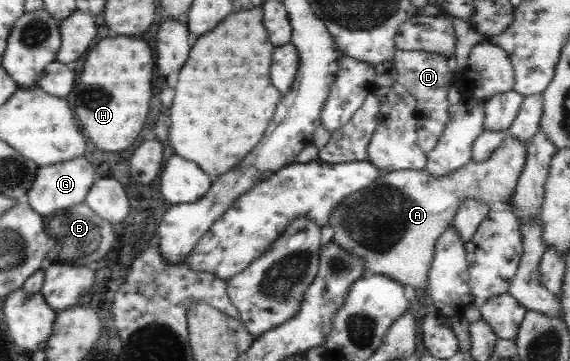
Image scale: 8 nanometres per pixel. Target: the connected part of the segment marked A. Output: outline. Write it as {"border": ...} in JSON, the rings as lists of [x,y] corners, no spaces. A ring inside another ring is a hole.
{"border":[[[511,133],[505,138],[491,157],[483,163],[469,161],[453,173],[447,173],[441,179],[433,179],[425,169],[402,169],[382,172],[379,178],[362,190],[346,195],[330,212],[326,225],[335,232],[332,241],[346,253],[360,258],[365,274],[380,274],[397,281],[401,286],[412,287],[426,301],[428,295],[428,276],[434,259],[437,239],[443,235],[454,221],[456,210],[463,198],[477,198],[491,205],[495,201],[510,201],[514,195],[517,180],[525,165],[527,146]]]}

